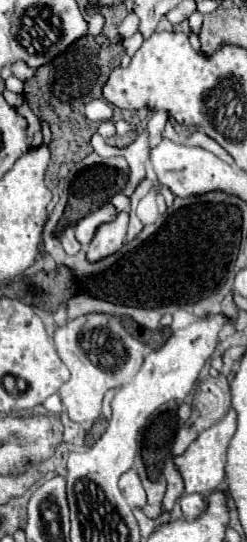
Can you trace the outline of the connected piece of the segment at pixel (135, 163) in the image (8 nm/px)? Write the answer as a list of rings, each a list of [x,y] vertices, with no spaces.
[[[143,130],[139,132],[139,136],[135,138],[133,144],[129,144],[125,150],[123,150],[123,156],[127,158],[129,162],[129,168],[131,168],[131,180],[129,180],[129,186],[125,188],[125,196],[131,198],[137,184],[145,178],[147,174],[147,166],[145,162],[149,160],[149,150],[151,150],[151,140],[149,140],[149,132]]]

